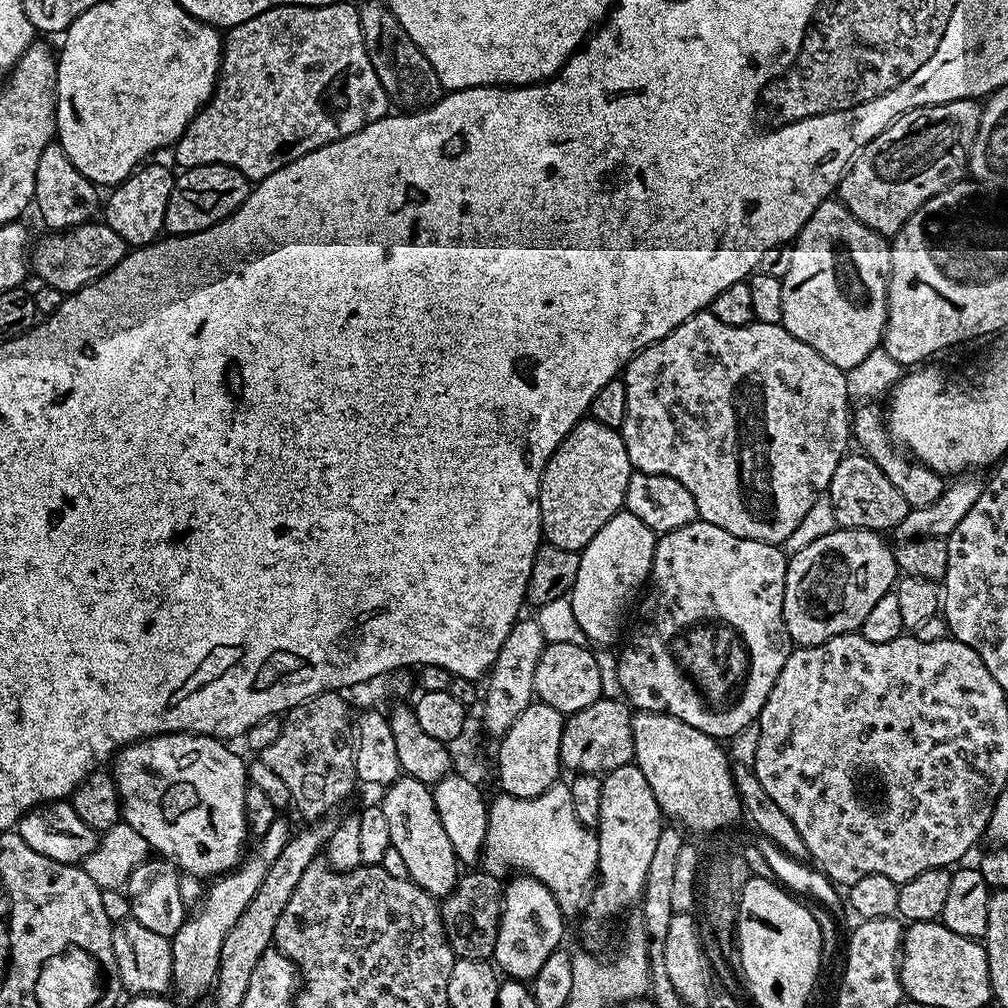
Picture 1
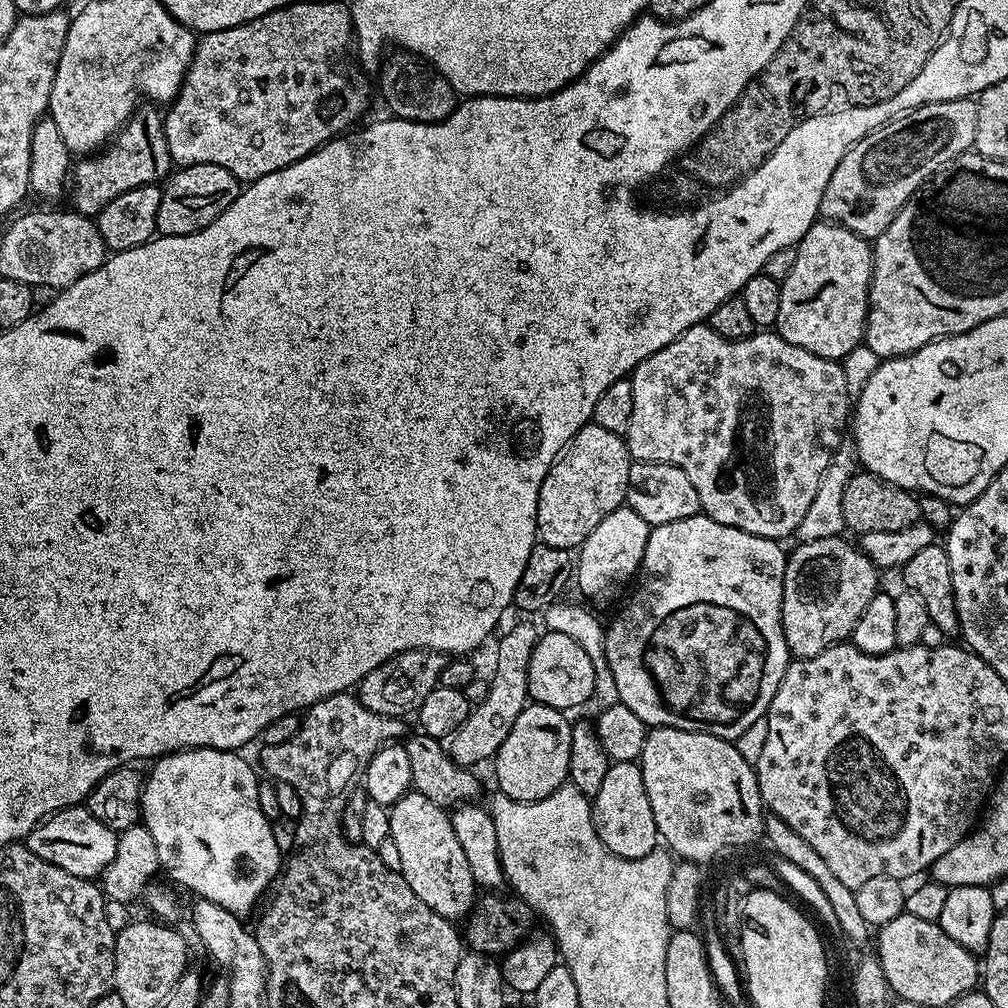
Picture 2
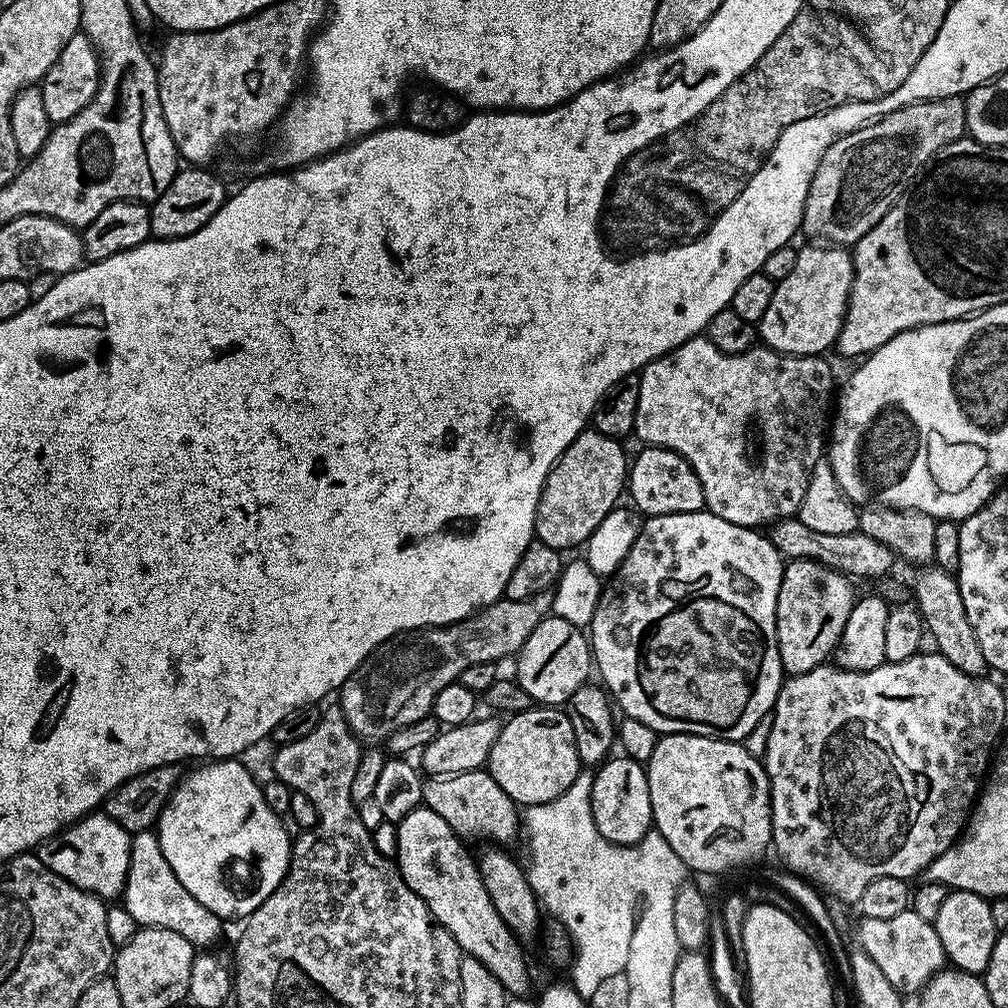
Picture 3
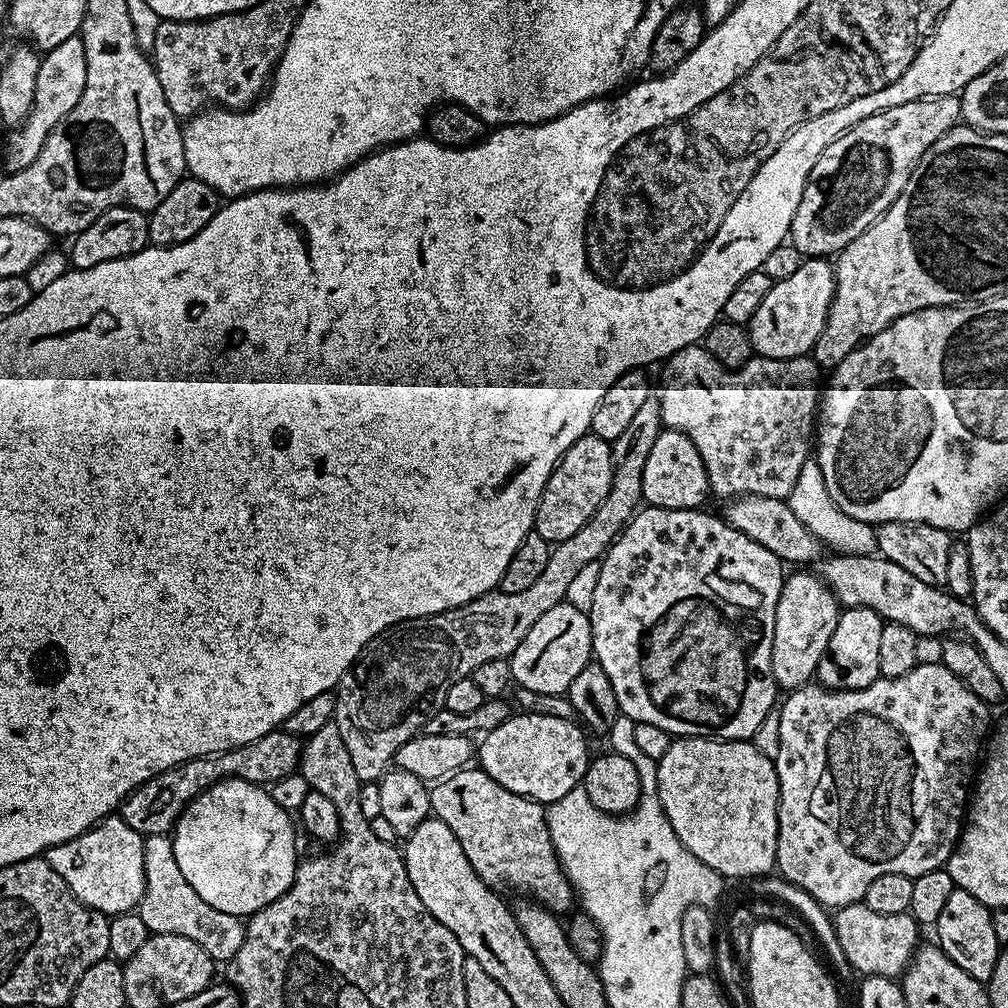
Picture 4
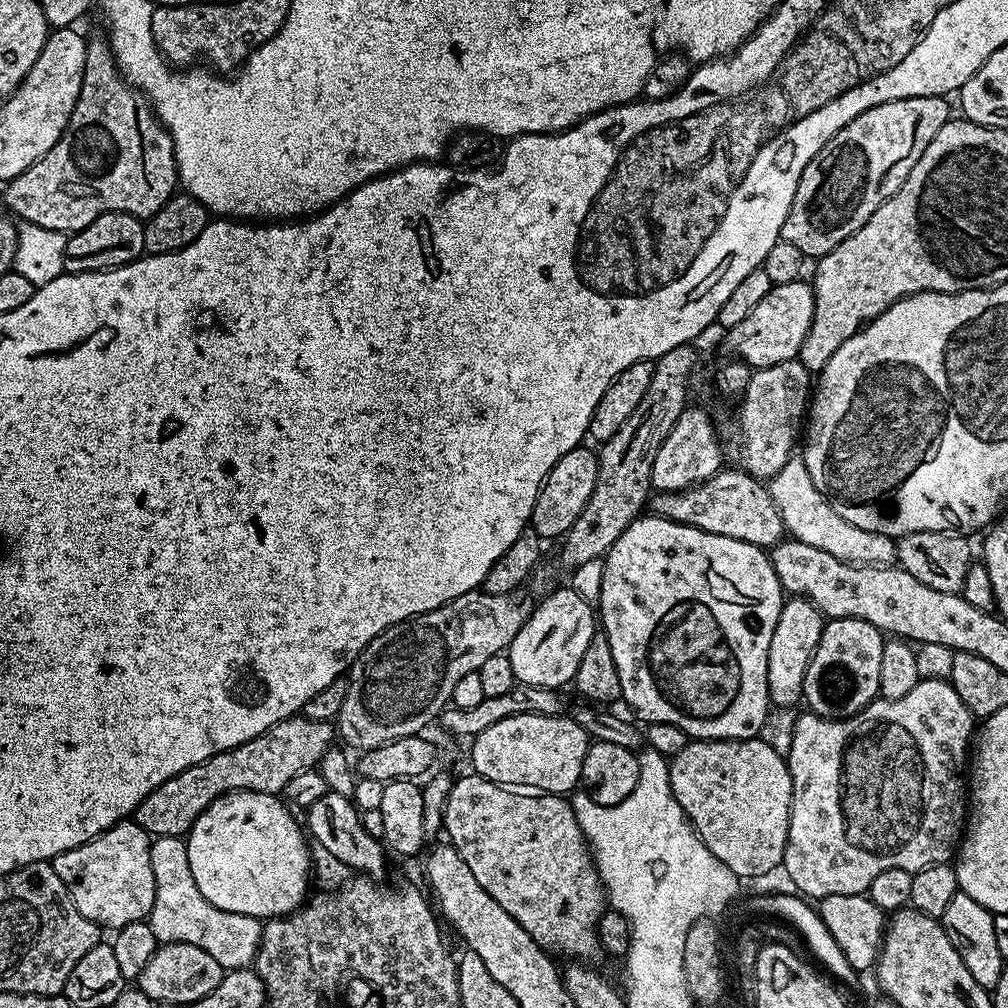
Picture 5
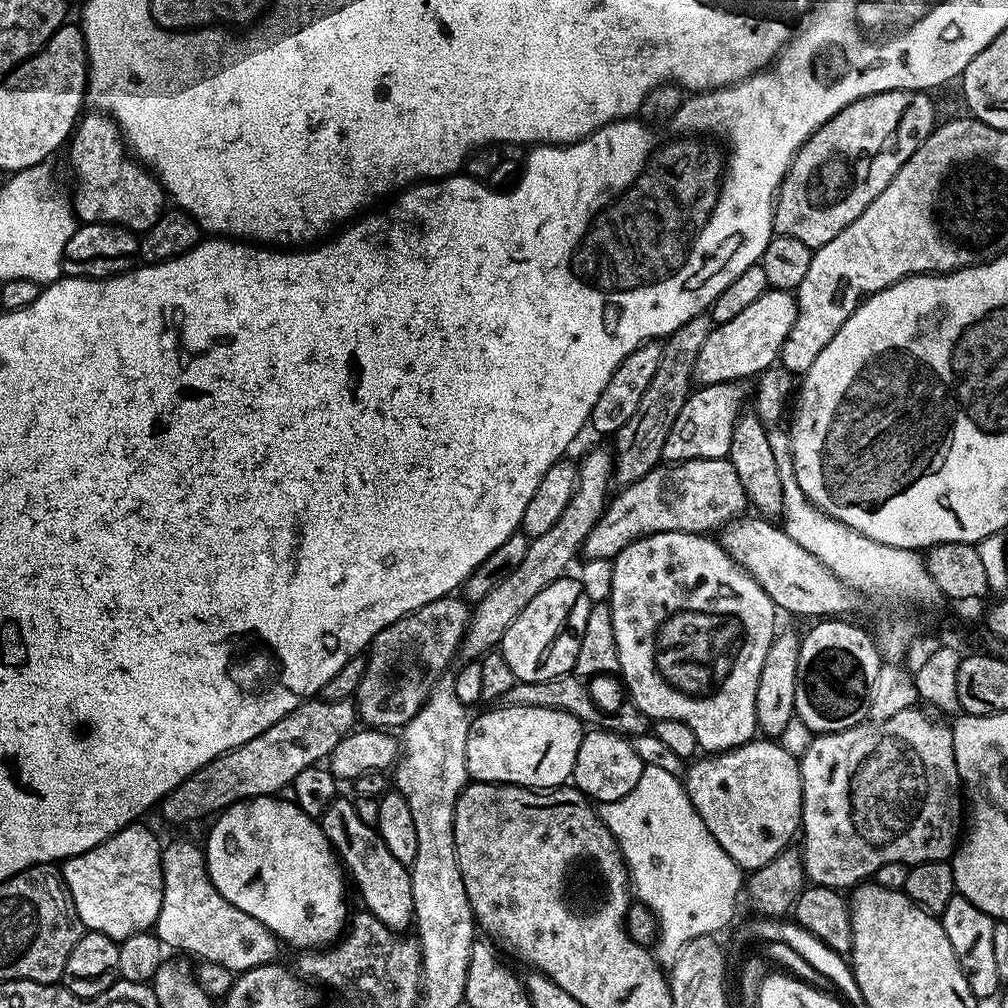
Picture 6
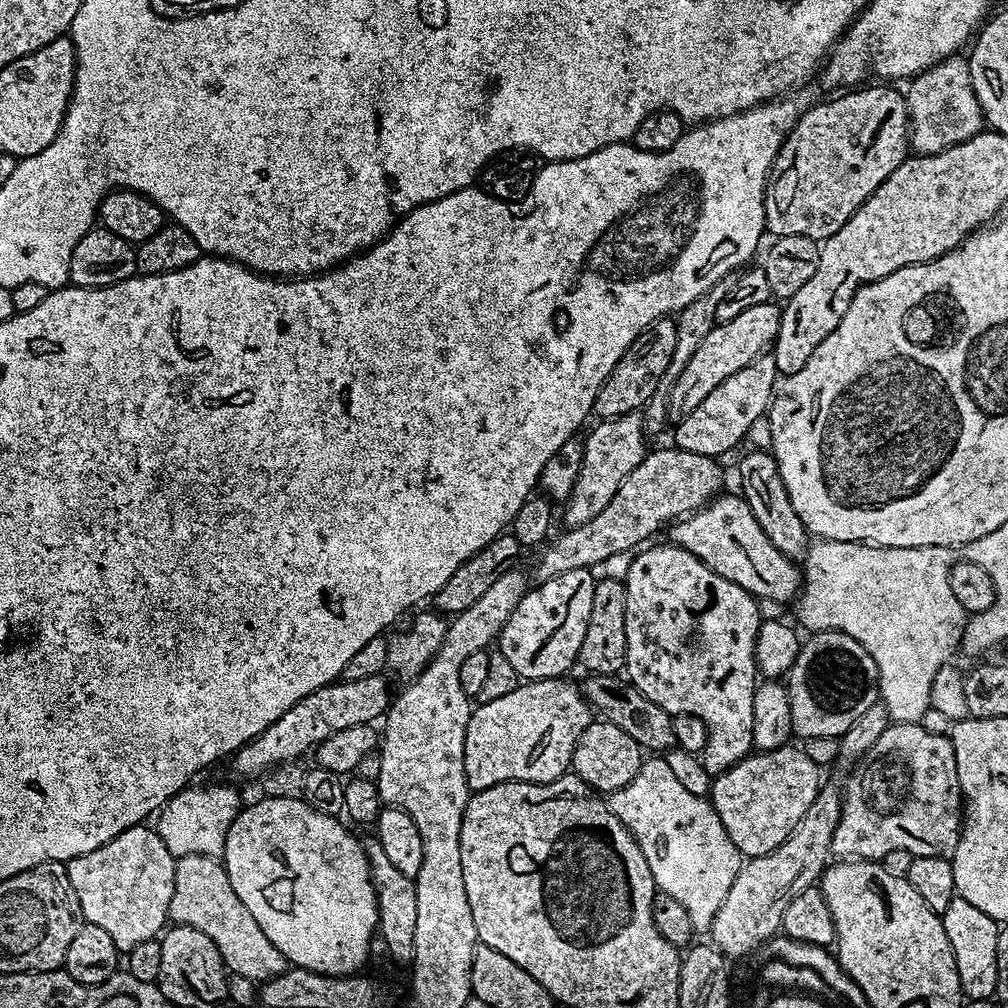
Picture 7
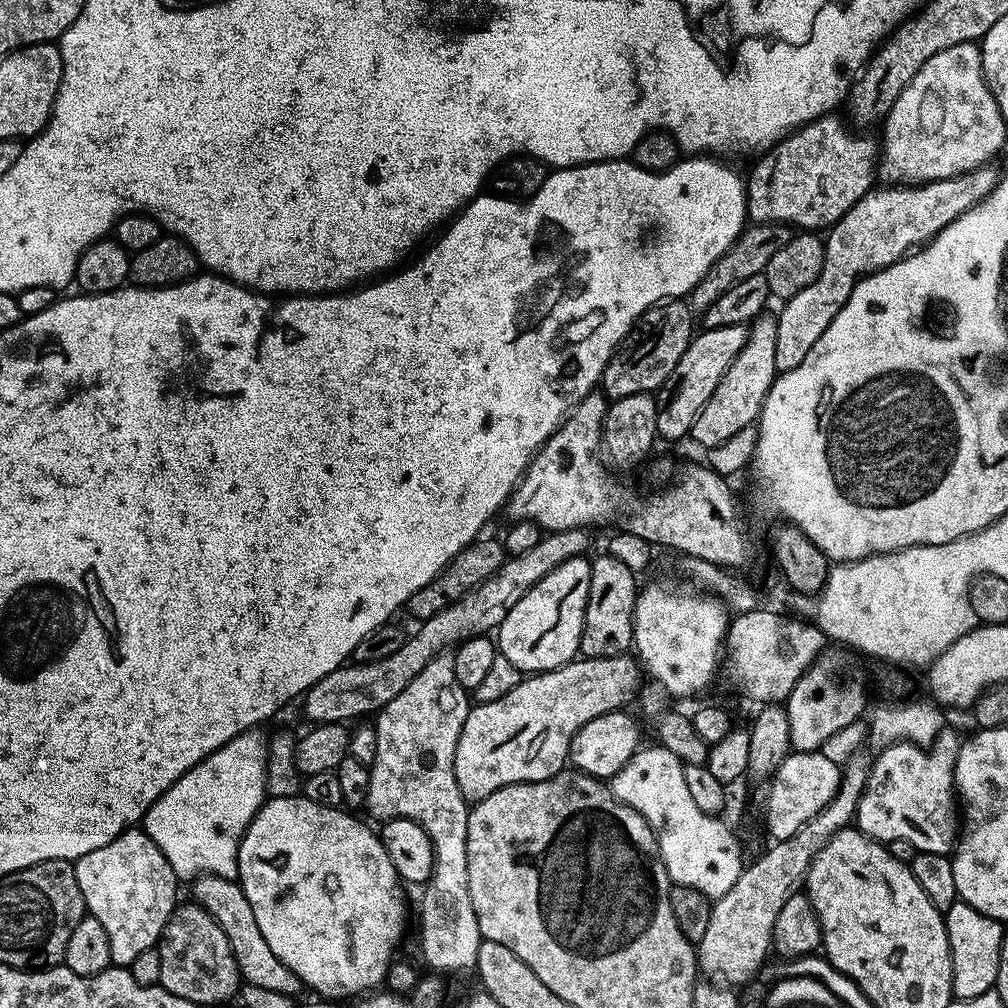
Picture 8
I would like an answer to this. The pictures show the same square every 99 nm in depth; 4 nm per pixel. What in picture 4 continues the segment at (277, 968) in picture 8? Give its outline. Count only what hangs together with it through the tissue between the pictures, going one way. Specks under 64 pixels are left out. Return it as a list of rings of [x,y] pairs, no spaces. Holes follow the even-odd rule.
[[[167,835],[144,837],[144,873],[146,874],[146,886],[140,899],[138,914],[142,922],[146,922],[149,933],[182,934],[182,938],[190,938],[190,942],[198,942],[198,946],[202,946],[202,950],[206,950],[206,954],[210,954],[213,961],[232,961],[244,941],[245,921],[234,914],[214,910],[214,906],[198,898],[198,890],[194,890],[194,886],[186,882],[182,870],[178,870],[178,860],[174,858],[174,846]]]

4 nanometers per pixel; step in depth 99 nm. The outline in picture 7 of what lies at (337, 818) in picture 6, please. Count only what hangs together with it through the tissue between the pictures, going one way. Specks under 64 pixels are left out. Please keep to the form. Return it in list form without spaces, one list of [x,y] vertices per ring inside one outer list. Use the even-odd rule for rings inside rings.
[[[374,836],[365,839],[363,846],[376,888],[376,901],[379,904],[379,937],[383,938],[391,960],[404,968],[409,967],[416,957],[414,936],[417,934],[418,898],[415,879],[395,869],[390,858],[383,852],[382,844]]]

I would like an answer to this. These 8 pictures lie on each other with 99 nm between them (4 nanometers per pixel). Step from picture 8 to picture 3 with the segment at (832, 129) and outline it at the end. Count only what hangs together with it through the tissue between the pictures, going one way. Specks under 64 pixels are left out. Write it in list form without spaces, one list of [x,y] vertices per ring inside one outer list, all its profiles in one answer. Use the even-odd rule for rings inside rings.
[[[943,96],[941,100],[921,100],[919,104],[907,104],[889,116],[882,116],[835,140],[826,150],[812,179],[804,207],[803,231],[817,236],[820,242],[831,242],[836,246],[855,245],[888,213],[890,206],[896,204],[896,199],[908,191],[913,181],[921,175],[925,167],[923,164],[935,152],[943,153],[950,142],[961,139],[965,132],[964,100],[959,96]]]

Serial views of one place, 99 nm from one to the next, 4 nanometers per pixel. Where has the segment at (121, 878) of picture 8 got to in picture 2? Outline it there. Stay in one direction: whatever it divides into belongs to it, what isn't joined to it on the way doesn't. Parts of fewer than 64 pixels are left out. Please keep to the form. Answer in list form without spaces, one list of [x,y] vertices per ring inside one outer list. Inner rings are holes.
[[[86,806],[61,808],[52,813],[47,820],[41,820],[35,830],[26,837],[28,848],[38,858],[58,866],[83,880],[99,877],[114,862],[118,833],[110,826],[102,826]]]

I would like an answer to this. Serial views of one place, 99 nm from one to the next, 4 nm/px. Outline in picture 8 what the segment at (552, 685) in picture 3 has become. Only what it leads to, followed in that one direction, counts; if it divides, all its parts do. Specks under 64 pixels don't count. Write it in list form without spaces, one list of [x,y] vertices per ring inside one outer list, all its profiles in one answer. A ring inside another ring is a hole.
[[[575,556],[550,570],[506,614],[498,629],[499,655],[510,658],[522,674],[549,672],[577,659],[584,629],[586,602],[590,594],[591,563]]]

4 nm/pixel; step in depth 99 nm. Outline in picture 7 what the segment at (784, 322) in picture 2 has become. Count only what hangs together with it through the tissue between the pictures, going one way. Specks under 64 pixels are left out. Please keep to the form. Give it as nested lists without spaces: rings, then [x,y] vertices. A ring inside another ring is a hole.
[[[776,302],[759,304],[750,306],[750,310],[742,310],[742,314],[738,314],[738,318],[730,318],[713,326],[710,334],[706,334],[706,338],[702,338],[698,350],[694,350],[694,354],[690,354],[690,358],[686,362],[686,370],[682,370],[682,374],[678,374],[678,378],[670,390],[668,395],[669,421],[684,420],[686,414],[690,414],[690,410],[695,410],[698,402],[704,401],[706,394],[710,394],[710,390],[714,390],[714,386],[726,382],[726,378],[730,378],[730,374],[738,374],[738,370],[742,370],[742,366],[746,366],[761,354],[767,353],[778,334],[781,311],[781,305]]]

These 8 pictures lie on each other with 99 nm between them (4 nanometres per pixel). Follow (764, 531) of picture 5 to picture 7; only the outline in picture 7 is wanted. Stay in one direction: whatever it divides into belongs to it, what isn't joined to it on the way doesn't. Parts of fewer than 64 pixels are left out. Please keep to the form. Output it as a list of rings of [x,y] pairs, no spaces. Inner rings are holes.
[[[675,446],[649,451],[642,462],[626,474],[626,482],[618,486],[618,494],[614,494],[613,500],[595,518],[564,530],[556,541],[553,539],[543,549],[545,552],[541,554],[531,579],[536,584],[545,584],[550,578],[558,578],[558,574],[579,568],[589,569],[596,562],[606,561],[610,554],[639,549],[653,539],[651,536],[659,528],[667,529],[673,522],[691,516],[721,491],[720,468],[716,464],[719,463],[711,456],[690,454],[690,450]]]

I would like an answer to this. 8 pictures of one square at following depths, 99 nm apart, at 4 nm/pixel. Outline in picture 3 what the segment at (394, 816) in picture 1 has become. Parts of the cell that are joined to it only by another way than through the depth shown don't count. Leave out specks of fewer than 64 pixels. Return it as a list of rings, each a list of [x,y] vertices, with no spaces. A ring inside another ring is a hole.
[[[426,806],[410,810],[406,818],[396,824],[398,850],[394,863],[399,868],[406,886],[426,902],[430,914],[458,942],[461,953],[478,958],[504,989],[513,997],[528,992],[528,960],[524,957],[521,941],[498,918],[486,886],[482,886],[480,869],[474,856],[467,852],[465,841],[457,836],[446,818],[434,814]]]

